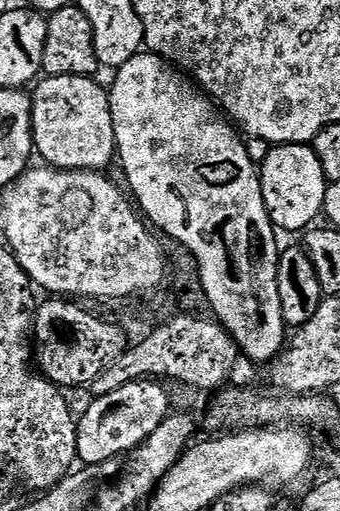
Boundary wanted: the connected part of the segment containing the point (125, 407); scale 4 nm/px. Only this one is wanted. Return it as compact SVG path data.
M138 381L123 385L114 392L107 393L92 400L86 409L85 416L77 419L77 458L82 464L96 464L107 462L119 454L131 452L146 439L151 439L155 429L171 414L169 395L160 387L157 381Z

